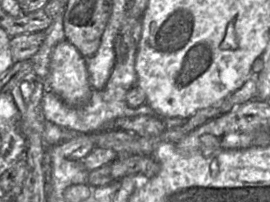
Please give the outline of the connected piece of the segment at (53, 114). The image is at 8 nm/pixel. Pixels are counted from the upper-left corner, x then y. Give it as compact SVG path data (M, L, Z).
M134 41L128 47L123 60L116 61L110 78L102 90L93 90L89 101L80 107L66 104L57 94L50 90L44 92L42 113L47 121L78 133L96 133L106 131L108 123L120 117L135 117L139 115L155 116L156 112L146 103L132 108L127 104L126 95L137 83L135 60L137 45Z

